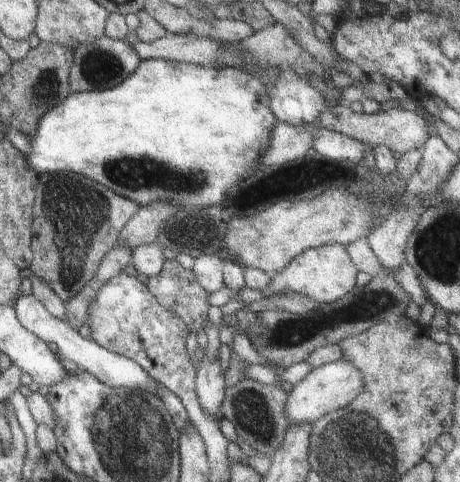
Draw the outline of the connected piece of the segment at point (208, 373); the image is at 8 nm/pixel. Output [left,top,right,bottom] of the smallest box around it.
[195,358,225,418]

